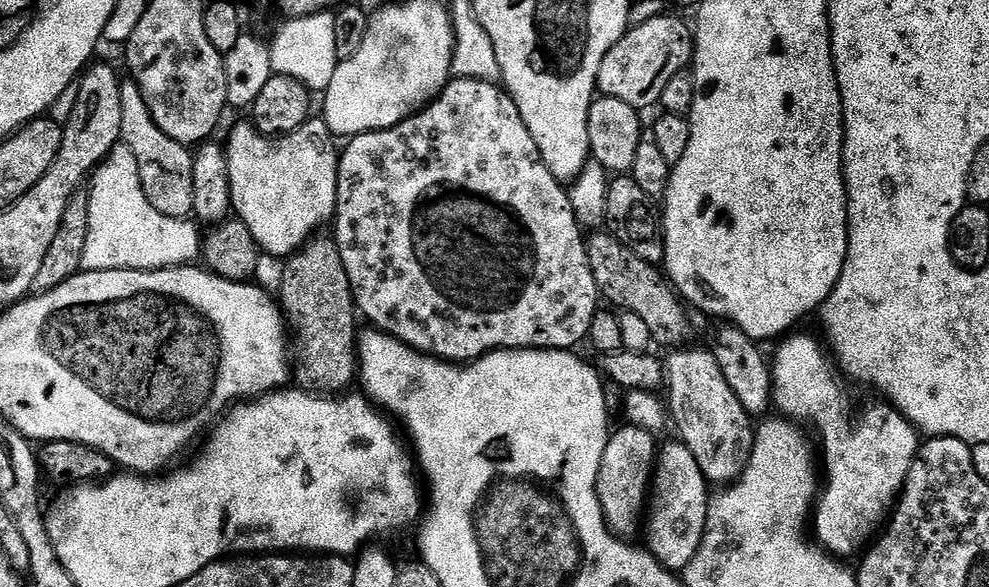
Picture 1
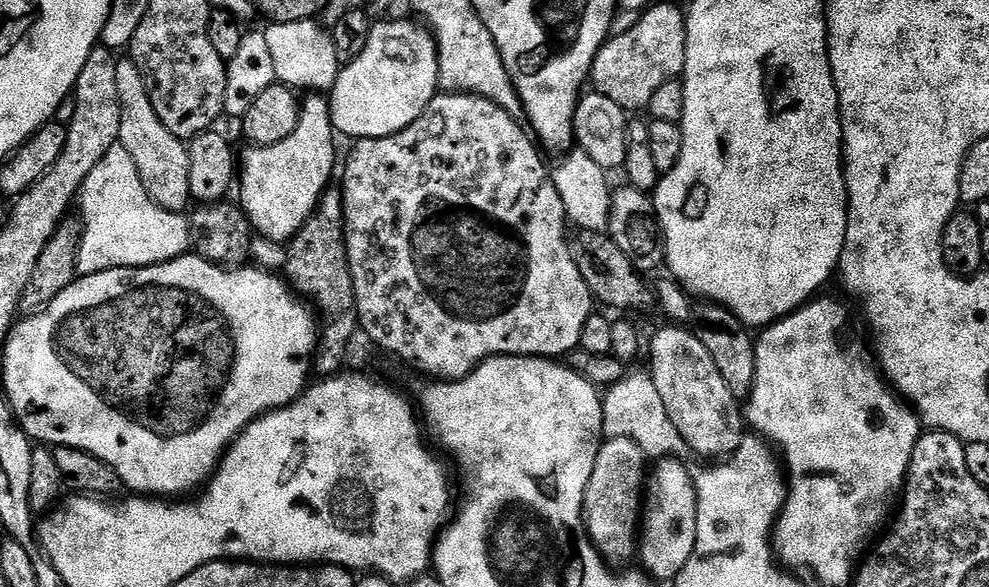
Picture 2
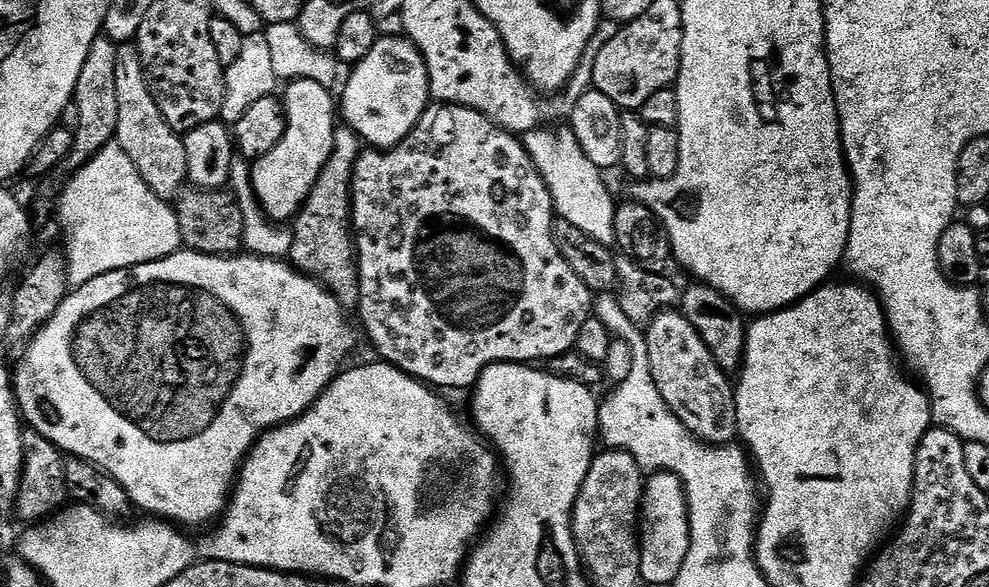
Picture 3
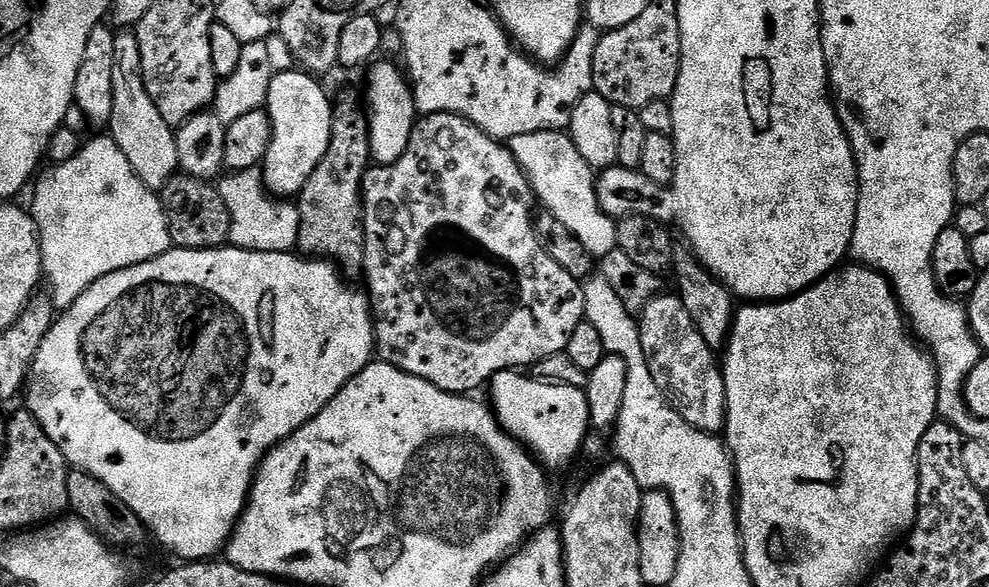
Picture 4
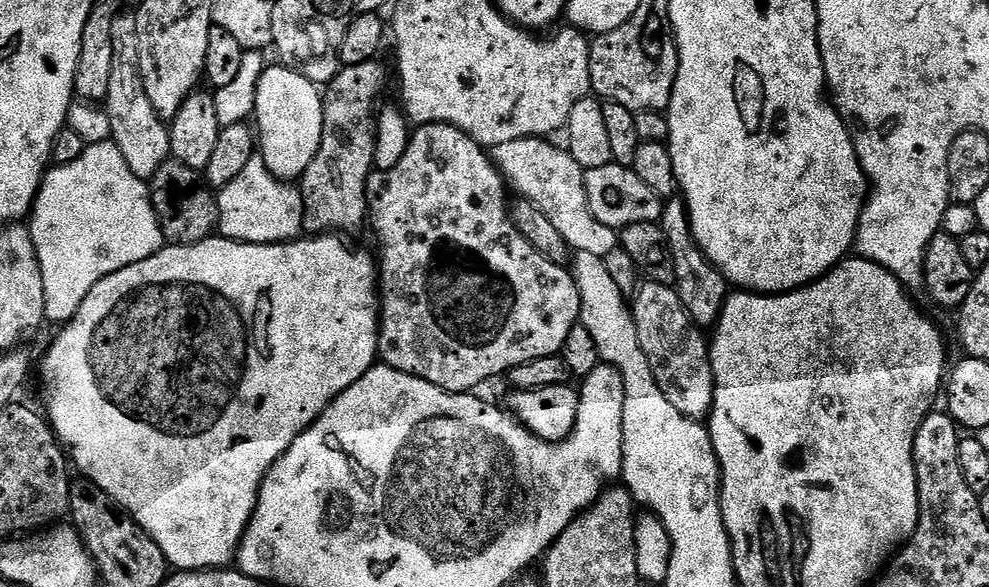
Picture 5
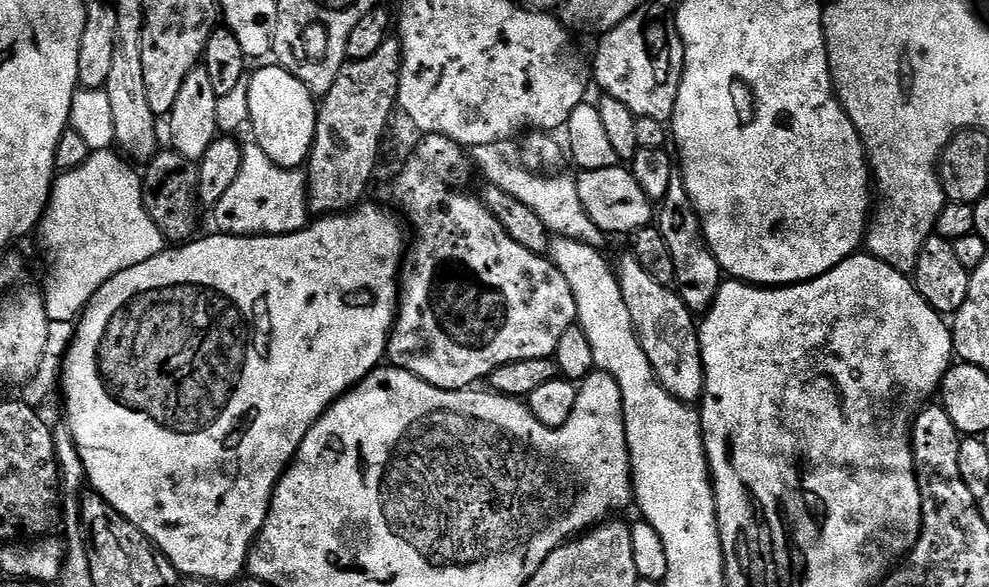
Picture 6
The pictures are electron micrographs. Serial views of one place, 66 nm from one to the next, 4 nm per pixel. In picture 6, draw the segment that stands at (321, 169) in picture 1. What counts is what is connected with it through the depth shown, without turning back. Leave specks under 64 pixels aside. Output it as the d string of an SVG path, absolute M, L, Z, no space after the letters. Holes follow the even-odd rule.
M268 62L249 79L249 118L254 142L278 167L299 169L312 153L316 133L317 97L294 74L275 62Z

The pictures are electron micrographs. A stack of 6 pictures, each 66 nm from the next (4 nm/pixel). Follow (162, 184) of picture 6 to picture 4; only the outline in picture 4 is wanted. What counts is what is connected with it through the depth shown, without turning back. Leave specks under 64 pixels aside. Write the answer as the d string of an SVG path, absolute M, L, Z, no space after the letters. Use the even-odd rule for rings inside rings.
M177 174L170 178L166 188L159 189L160 204L168 215L168 229L173 245L178 248L218 248L229 243L230 210L222 200L222 194L215 183L199 180L193 176Z

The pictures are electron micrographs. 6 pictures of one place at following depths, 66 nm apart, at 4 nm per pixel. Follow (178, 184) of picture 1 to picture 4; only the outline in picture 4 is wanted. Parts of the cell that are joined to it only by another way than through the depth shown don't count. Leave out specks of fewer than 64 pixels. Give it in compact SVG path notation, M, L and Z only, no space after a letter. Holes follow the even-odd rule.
M130 30L119 31L114 42L114 110L110 135L118 144L126 159L133 166L134 173L147 188L166 188L170 178L177 175L178 146L174 129L158 114L158 106L150 102L141 72L141 51L138 40Z

